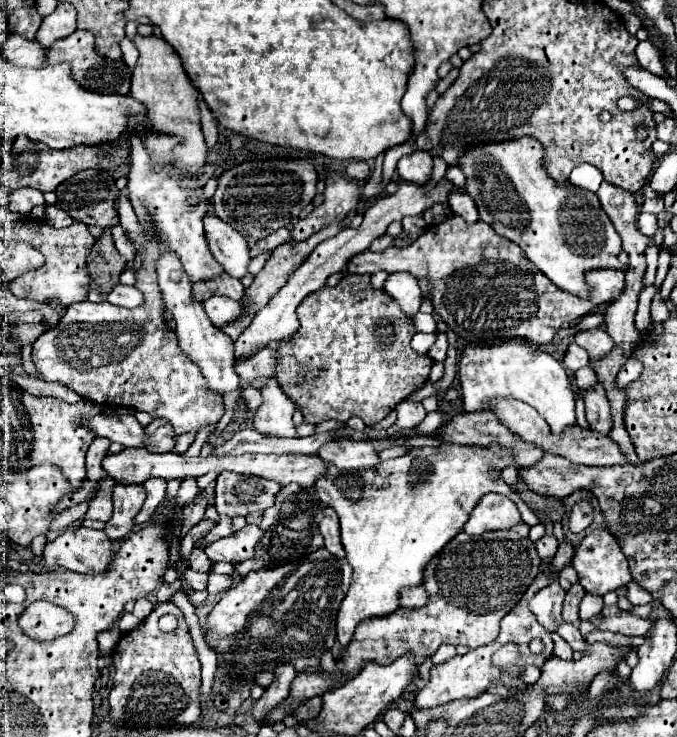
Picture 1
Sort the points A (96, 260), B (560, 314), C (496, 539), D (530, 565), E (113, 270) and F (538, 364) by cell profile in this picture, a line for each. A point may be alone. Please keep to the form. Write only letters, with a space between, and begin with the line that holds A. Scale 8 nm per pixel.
A E
B
C D
F

